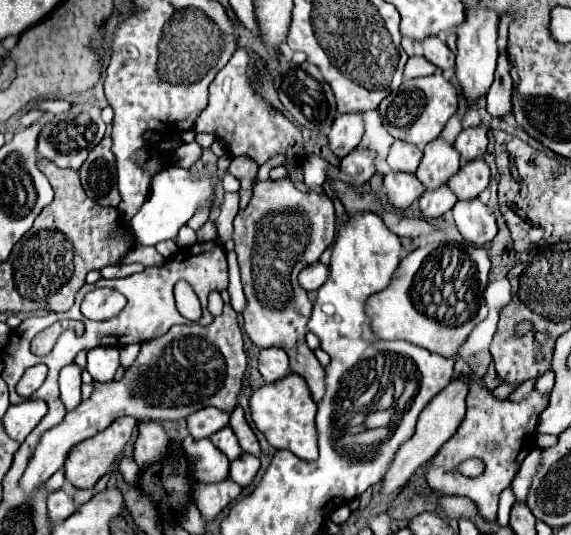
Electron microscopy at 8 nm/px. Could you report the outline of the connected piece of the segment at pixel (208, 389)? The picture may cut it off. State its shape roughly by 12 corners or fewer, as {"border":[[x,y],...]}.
{"border":[[236,312],[140,346],[122,380],[50,428],[20,478],[34,492],[116,418],[230,410],[246,370]]}

